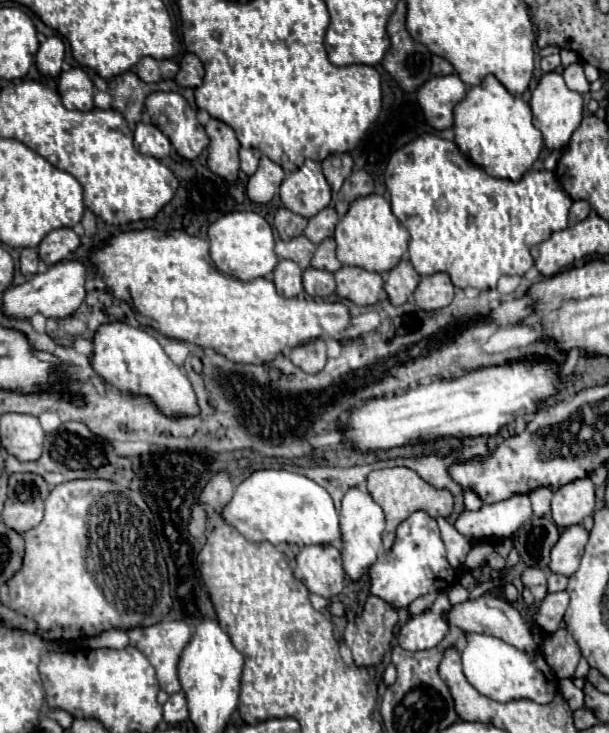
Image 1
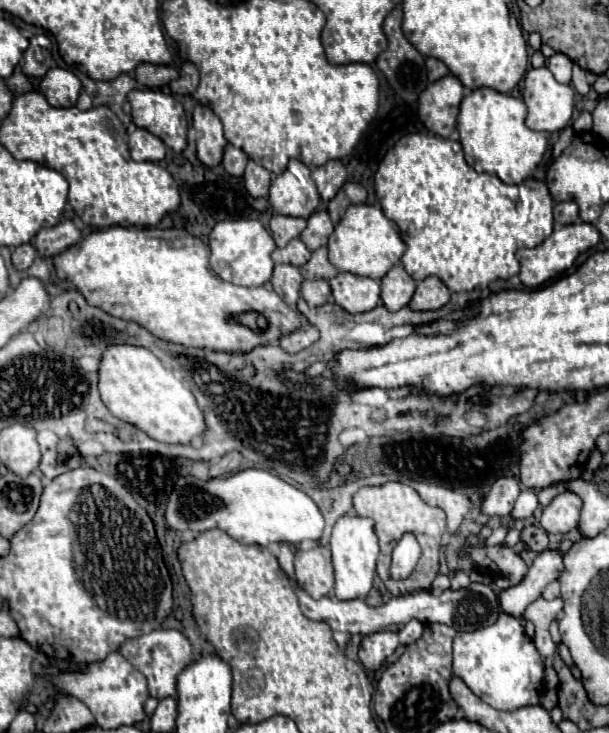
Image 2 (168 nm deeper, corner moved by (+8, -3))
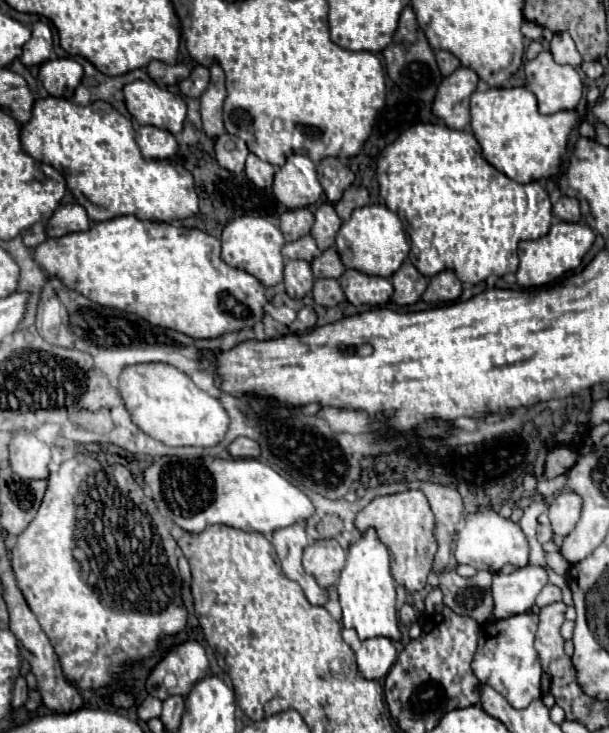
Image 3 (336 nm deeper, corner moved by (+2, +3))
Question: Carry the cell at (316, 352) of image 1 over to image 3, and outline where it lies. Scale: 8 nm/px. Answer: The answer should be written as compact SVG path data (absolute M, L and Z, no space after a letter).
M304 307L298 311L298 317L290 325L290 331L298 333L298 331L308 331L312 327L316 327L316 311L312 307Z

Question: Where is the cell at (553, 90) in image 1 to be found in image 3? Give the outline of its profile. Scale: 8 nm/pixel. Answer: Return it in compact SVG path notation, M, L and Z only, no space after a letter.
M542 51L536 59L526 61L524 69L526 87L536 95L540 113L576 109L582 99L584 85L574 67L558 65L550 51Z

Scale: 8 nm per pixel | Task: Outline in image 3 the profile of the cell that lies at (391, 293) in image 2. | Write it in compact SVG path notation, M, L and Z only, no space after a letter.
M404 263L394 275L392 275L392 285L394 285L394 297L392 301L396 305L412 305L416 303L424 289L426 289L426 277L418 273L418 269L412 263Z

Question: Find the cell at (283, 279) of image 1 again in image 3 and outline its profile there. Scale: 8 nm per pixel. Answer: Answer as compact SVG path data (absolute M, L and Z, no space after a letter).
M288 259L284 263L284 285L286 285L286 293L292 299L302 299L306 293L310 293L314 285L310 263L300 259Z

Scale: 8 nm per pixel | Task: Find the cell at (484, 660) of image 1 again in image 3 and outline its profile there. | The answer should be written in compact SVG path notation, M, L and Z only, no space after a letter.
M520 613L506 619L484 623L478 631L478 649L474 653L472 669L480 683L496 689L514 709L526 709L540 693L542 665L534 649L534 635L538 629L538 615Z

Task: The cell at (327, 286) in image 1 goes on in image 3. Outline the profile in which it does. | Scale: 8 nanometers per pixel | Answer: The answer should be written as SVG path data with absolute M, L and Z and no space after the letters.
M316 279L312 297L318 305L324 305L324 307L334 307L340 301L344 301L344 293L340 289L338 279Z

